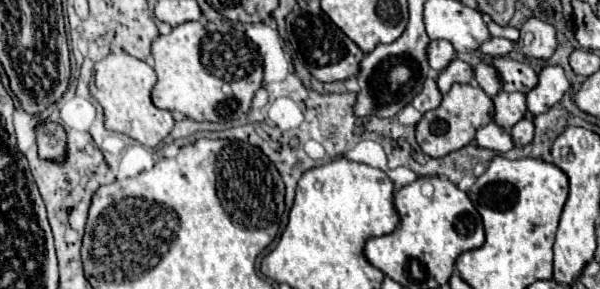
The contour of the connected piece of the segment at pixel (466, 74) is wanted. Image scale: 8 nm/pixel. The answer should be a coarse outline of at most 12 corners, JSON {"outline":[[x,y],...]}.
{"outline":[[451,60],[437,76],[445,94],[455,82],[467,84],[473,78],[471,66]]}

